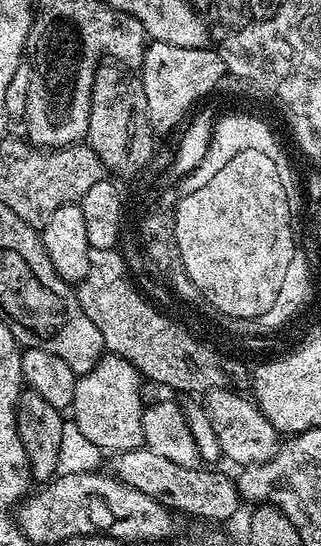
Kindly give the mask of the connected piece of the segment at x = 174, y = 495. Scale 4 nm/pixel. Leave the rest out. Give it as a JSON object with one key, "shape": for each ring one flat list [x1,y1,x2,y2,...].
{"shape":[[146,446,117,452,111,459,112,476,134,490,142,490,142,494,150,494,150,498,154,498,173,513,185,512,186,515,197,516,200,520,228,520,242,507,235,479,224,472,212,472,216,470,211,467,178,466,178,462,162,458,162,454,154,454,154,450]]}

